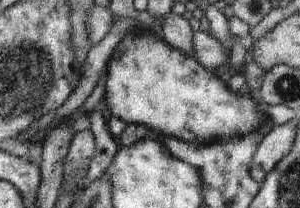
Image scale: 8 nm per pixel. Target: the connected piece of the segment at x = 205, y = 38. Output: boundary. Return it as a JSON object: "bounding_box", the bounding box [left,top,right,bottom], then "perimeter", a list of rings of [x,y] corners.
{"bounding_box":[192,28,231,70],"perimeter":[[[203,28],[193,33],[192,56],[194,56],[198,62],[201,62],[205,68],[216,70],[217,67],[220,67],[221,64],[226,61],[230,53],[231,51],[227,51],[206,29]]]}

